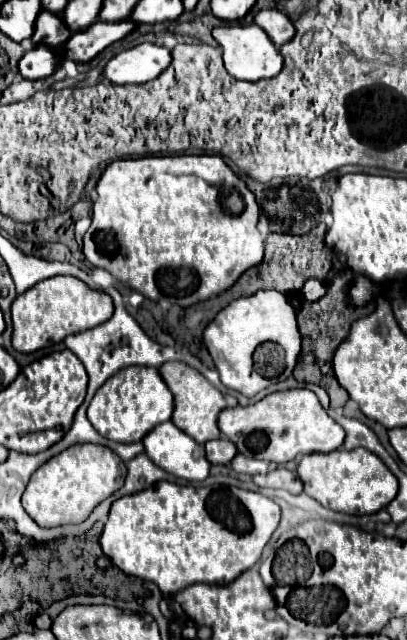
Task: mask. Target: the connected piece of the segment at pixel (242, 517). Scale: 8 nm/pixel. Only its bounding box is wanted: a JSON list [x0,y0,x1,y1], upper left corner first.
[102,481,280,595]

